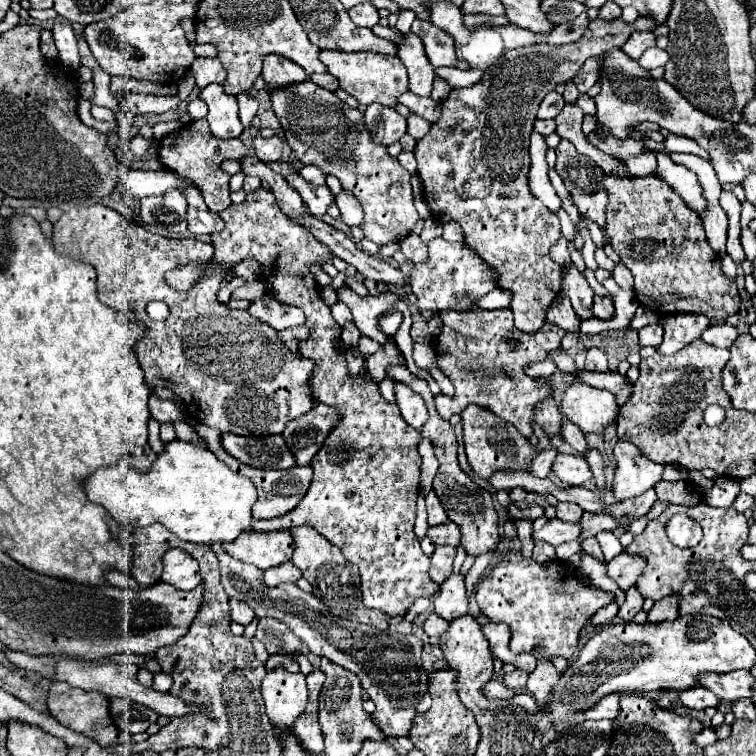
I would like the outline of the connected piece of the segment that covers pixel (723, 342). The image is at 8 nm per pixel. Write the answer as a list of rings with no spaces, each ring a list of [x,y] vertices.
[[[710,325],[704,333],[702,333],[702,339],[708,343],[708,345],[714,345],[714,347],[724,347],[728,349],[738,337],[738,331],[736,327],[732,325]]]

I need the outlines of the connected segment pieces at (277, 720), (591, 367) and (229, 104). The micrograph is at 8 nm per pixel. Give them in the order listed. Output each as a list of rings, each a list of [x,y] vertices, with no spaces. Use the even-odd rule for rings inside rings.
[[[284,669],[268,671],[262,681],[262,699],[272,727],[284,733],[292,729],[296,717],[304,713],[308,701],[306,677],[302,673],[288,673]]]
[[[596,347],[588,349],[588,353],[586,353],[586,369],[588,371],[606,371],[608,369],[606,355]]]
[[[208,85],[200,91],[200,99],[208,105],[208,123],[210,131],[218,139],[240,137],[244,127],[238,119],[238,103],[234,95],[224,93],[220,85]]]

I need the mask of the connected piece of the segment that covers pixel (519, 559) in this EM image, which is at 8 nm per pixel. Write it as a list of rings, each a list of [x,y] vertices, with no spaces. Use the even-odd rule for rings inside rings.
[[[510,551],[480,581],[476,601],[490,621],[506,623],[510,627],[512,653],[532,653],[540,647],[548,651],[548,659],[564,657],[570,661],[578,649],[580,631],[586,621],[598,609],[612,603],[614,593],[582,583],[580,571],[566,561],[536,563],[534,559],[522,557],[520,551]]]

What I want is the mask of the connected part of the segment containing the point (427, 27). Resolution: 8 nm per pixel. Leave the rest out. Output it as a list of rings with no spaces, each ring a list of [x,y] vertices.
[[[414,21],[412,23],[412,33],[418,35],[424,43],[426,57],[434,67],[452,67],[456,65],[456,51],[454,51],[454,41],[446,31],[440,31],[434,23],[424,23],[424,21]]]

